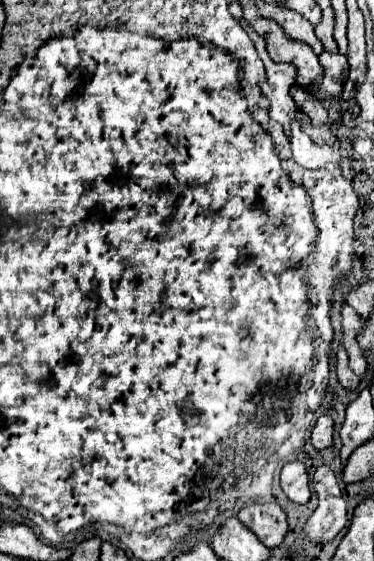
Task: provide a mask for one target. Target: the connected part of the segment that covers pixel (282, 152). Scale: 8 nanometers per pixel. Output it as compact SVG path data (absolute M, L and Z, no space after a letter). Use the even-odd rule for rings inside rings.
M292 124L292 144L275 145L274 152L282 162L282 168L288 172L288 176L295 184L296 182L296 166L302 170L309 170L306 168L322 168L328 162L338 164L340 162L340 148L338 146L316 146L300 128L298 124ZM292 146L292 153L291 153ZM296 164L296 166L290 166Z

